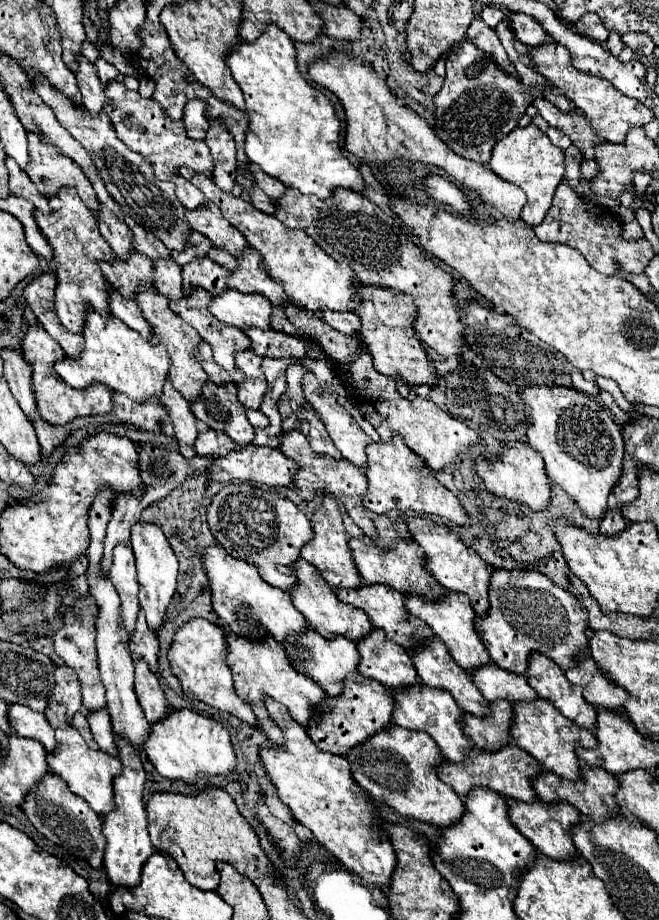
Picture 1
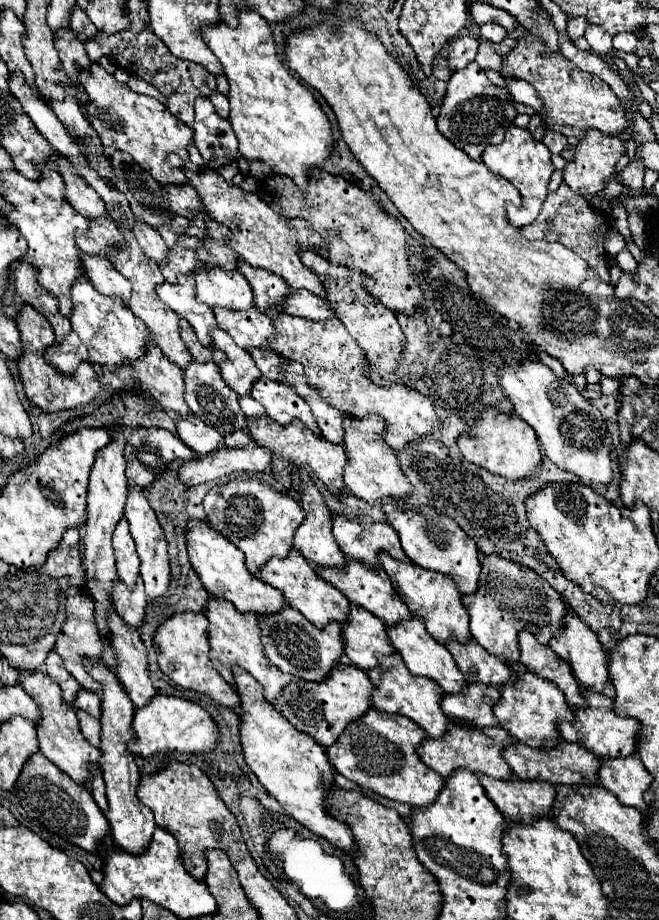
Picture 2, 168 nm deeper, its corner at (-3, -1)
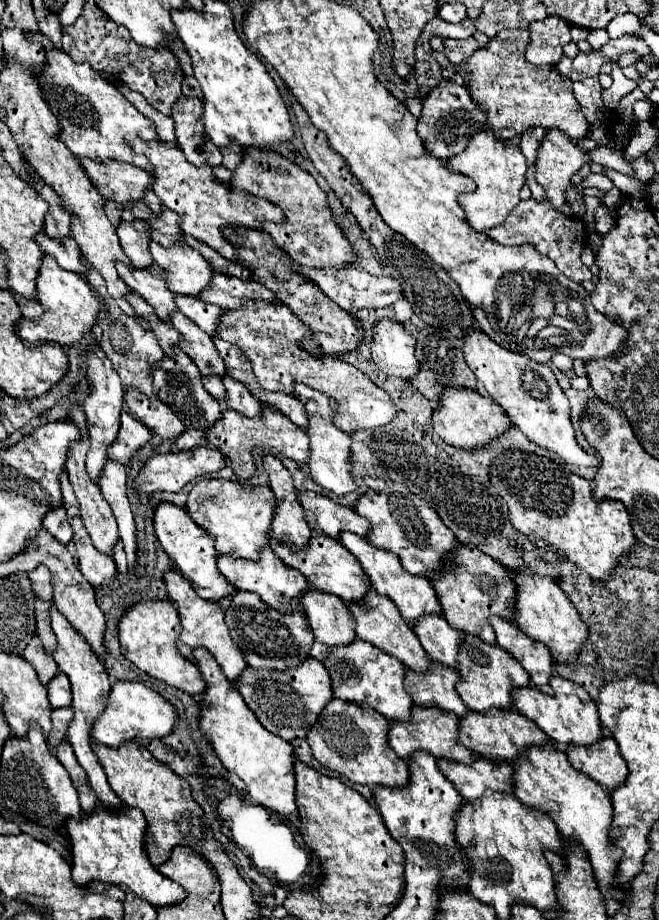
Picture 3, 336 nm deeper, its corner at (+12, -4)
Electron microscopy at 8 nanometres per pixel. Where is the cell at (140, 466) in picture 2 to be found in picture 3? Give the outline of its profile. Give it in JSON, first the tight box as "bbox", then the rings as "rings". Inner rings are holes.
{"bbox":[109,412,151,464],"rings":[[[121,412],[121,428],[115,442],[109,446],[109,458],[121,464],[129,464],[131,456],[151,440],[149,428],[141,424],[135,416]]]}

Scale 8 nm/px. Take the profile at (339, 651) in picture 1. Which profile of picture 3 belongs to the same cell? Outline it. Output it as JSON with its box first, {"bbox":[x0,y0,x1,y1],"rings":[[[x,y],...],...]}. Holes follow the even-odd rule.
{"bbox":[225,590,313,670],"rings":[[[237,590],[231,598],[229,608],[225,610],[225,624],[229,626],[231,638],[237,642],[245,662],[253,668],[273,668],[287,670],[297,668],[307,656],[313,644],[313,632],[307,624],[305,612],[295,608],[295,600],[291,600],[291,612],[279,614],[275,608],[269,608],[257,594]]]}

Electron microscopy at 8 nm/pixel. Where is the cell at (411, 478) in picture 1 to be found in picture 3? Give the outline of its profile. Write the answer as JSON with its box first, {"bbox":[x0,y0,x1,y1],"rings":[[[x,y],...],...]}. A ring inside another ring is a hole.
{"bbox":[293,382,357,496],"rings":[[[301,382],[293,384],[293,394],[297,396],[297,400],[305,406],[307,410],[307,436],[309,436],[309,460],[307,460],[307,468],[309,468],[309,476],[325,490],[331,490],[337,496],[345,496],[353,490],[357,490],[357,484],[351,478],[351,464],[349,464],[349,434],[341,432],[335,428],[333,424],[333,400]]]}

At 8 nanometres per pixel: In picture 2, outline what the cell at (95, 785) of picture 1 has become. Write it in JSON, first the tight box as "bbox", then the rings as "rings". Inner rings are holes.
{"bbox":[20,671,100,785],"rings":[[[36,671],[32,677],[26,677],[20,681],[24,691],[38,703],[42,711],[42,723],[38,727],[38,741],[40,741],[40,753],[46,755],[58,769],[62,769],[72,781],[78,785],[88,785],[92,779],[92,767],[100,769],[100,749],[88,745],[84,741],[84,735],[80,733],[78,719],[72,707],[68,707],[62,699],[60,687],[42,671]]]}

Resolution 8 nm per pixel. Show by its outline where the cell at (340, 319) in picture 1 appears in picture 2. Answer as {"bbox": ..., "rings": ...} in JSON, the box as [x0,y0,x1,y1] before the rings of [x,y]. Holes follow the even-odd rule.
{"bbox":[284,291,336,319],"rings":[[[294,291],[292,293],[292,299],[288,299],[288,305],[284,305],[290,315],[300,315],[300,317],[306,317],[306,319],[332,319],[336,317],[336,313],[332,313],[332,307],[326,305],[328,301],[320,299],[320,297],[314,297],[312,293],[306,293],[306,291]]]}

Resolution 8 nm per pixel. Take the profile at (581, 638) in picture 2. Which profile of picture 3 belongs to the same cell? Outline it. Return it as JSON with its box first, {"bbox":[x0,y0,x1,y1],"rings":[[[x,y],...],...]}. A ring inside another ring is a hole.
{"bbox":[511,572,587,662],"rings":[[[513,572],[511,580],[515,584],[515,622],[531,638],[543,642],[557,662],[571,662],[577,648],[587,640],[587,628],[573,608],[571,600],[561,592],[561,588],[543,576],[525,576],[523,572]]]}

